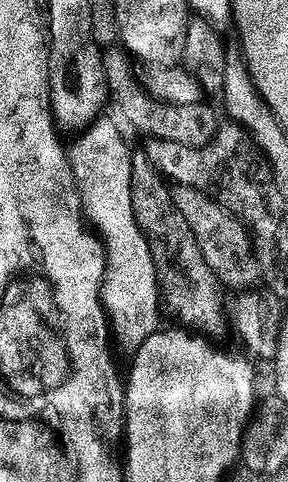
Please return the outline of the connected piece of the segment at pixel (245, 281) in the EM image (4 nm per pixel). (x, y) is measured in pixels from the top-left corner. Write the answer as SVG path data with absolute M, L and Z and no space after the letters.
M191 186L174 187L173 201L179 206L179 214L187 218L187 226L191 226L191 234L195 242L199 242L199 250L203 250L203 258L207 258L207 266L211 266L222 285L227 284L236 290L253 290L258 287L256 284L262 283L261 263L252 235L234 212Z

